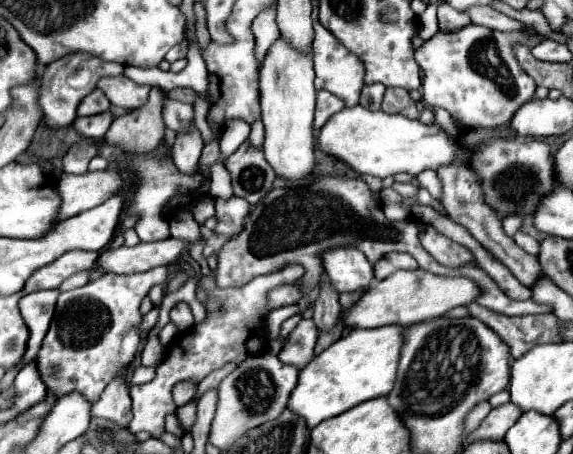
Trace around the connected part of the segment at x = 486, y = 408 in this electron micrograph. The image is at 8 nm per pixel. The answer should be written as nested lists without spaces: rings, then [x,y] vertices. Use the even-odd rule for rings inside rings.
[[[485,401],[485,403],[479,403],[477,407],[473,407],[473,411],[469,413],[469,419],[465,419],[467,421],[467,425],[465,425],[465,433],[471,433],[487,415],[489,415],[489,411],[491,411],[491,405]]]

